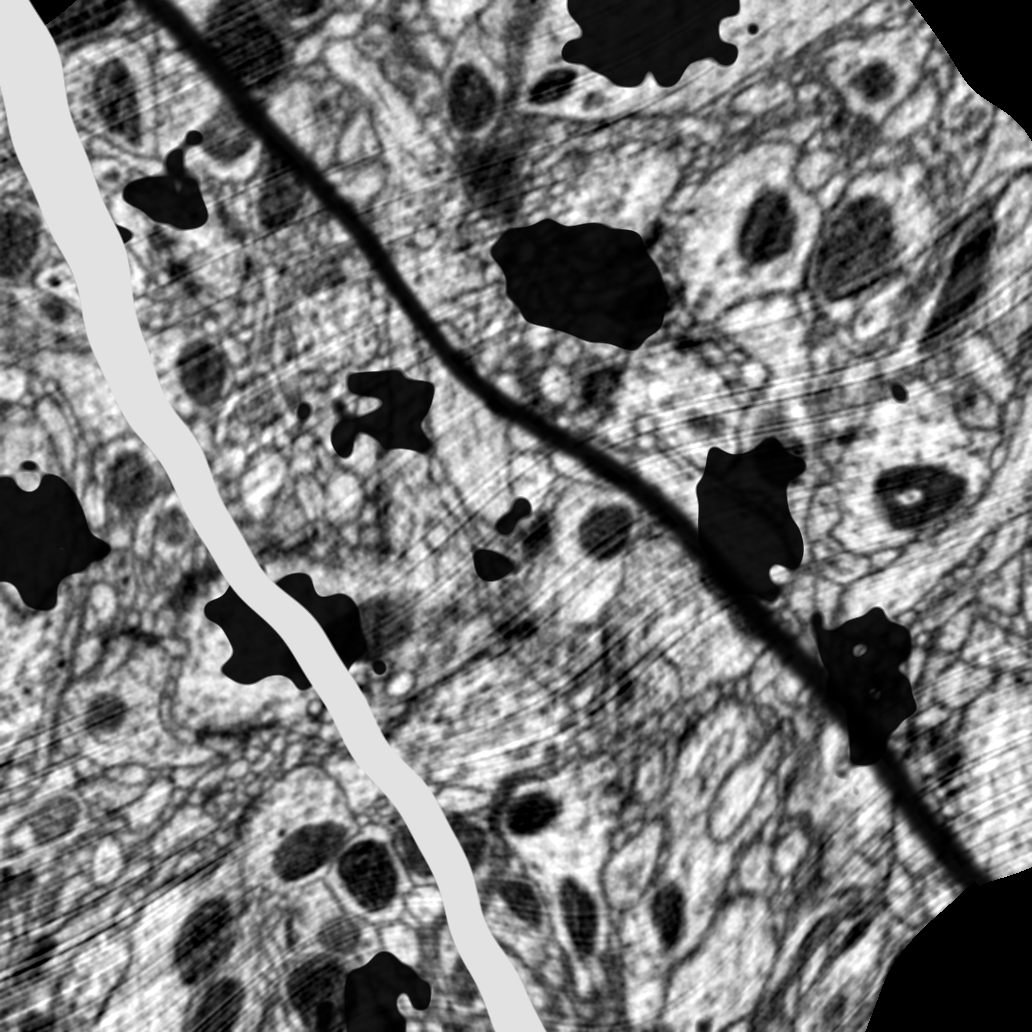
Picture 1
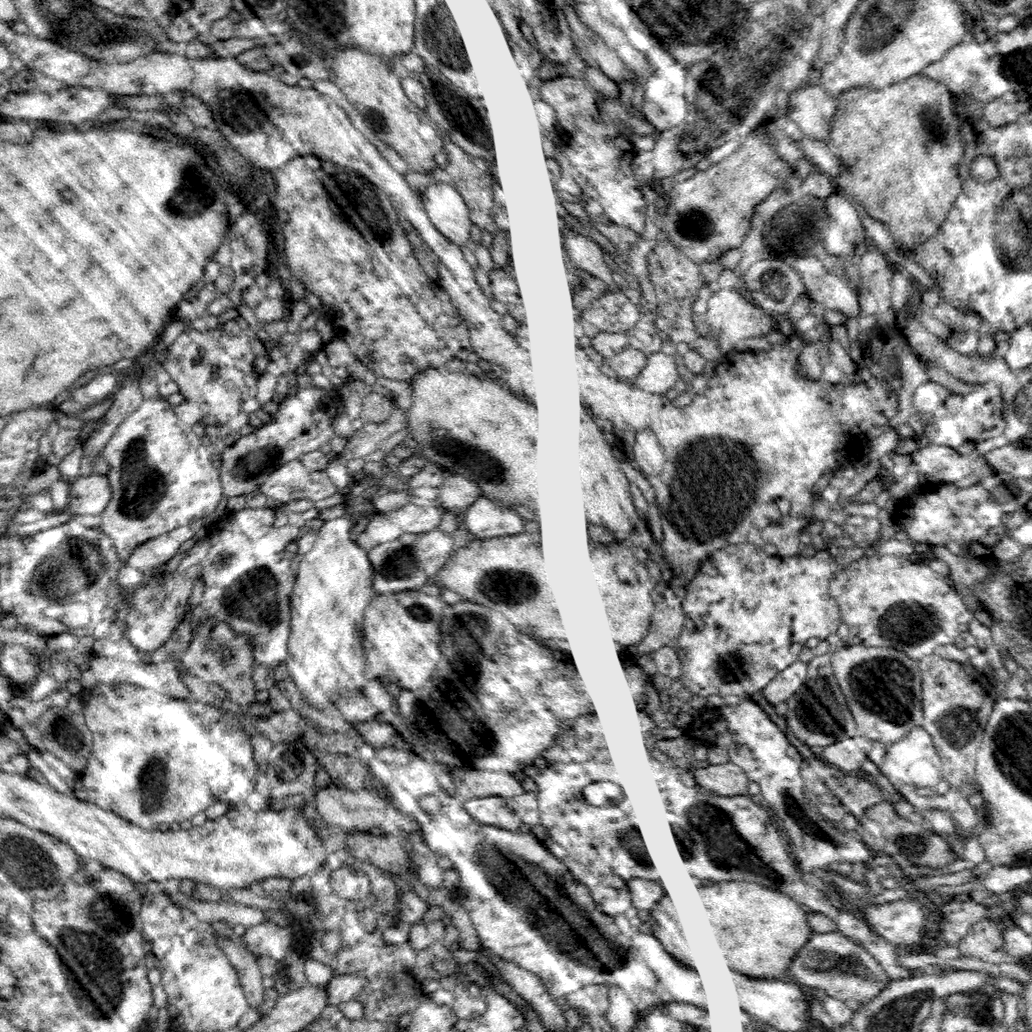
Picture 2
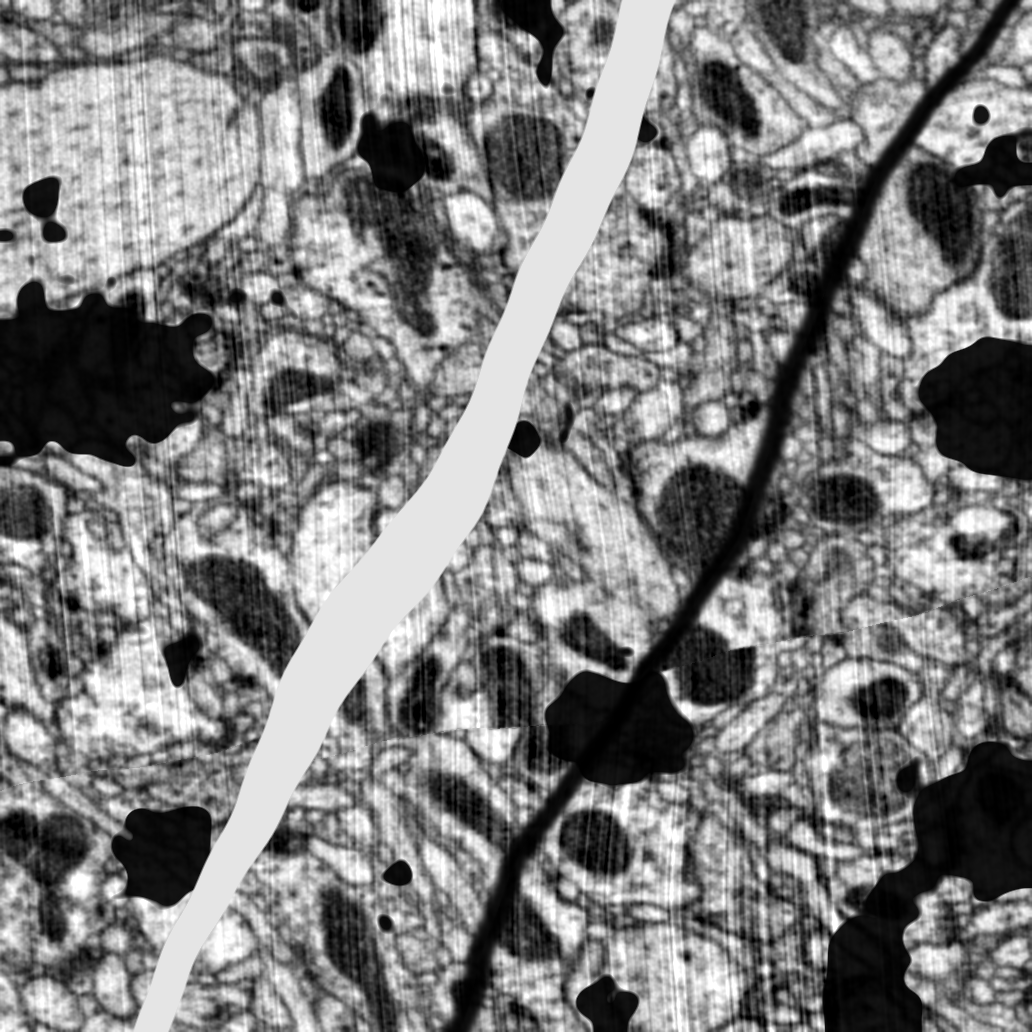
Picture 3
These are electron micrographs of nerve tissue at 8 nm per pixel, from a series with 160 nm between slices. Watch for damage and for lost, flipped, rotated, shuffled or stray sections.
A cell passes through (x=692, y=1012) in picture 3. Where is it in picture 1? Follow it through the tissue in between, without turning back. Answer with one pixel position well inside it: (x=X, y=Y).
(x=722, y=981)

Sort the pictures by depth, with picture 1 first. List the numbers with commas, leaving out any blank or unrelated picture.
1, 2, 3

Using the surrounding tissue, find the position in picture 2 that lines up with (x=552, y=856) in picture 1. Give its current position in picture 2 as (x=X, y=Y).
(x=761, y=745)

